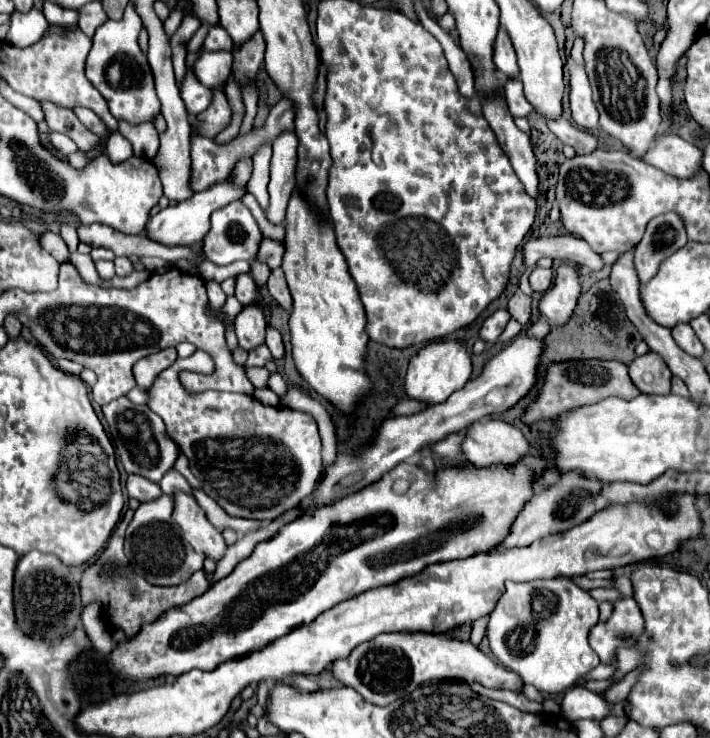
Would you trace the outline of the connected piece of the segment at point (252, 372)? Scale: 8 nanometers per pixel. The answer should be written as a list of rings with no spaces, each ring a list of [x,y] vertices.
[[[244,367],[246,377],[252,381],[254,387],[266,387],[266,379],[268,379],[268,369],[264,367]]]

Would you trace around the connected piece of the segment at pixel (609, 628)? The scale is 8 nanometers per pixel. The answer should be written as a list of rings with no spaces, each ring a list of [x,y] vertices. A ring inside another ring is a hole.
[[[630,597],[614,603],[612,617],[606,623],[598,623],[590,631],[590,645],[600,655],[600,661],[610,661],[620,647],[634,647],[646,631],[642,611]]]

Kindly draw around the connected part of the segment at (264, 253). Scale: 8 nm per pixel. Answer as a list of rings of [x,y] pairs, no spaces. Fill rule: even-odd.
[[[264,237],[260,241],[260,259],[266,259],[268,267],[270,269],[276,269],[280,265],[280,259],[282,259],[282,253],[284,253],[284,247],[280,241],[274,241],[270,237]]]

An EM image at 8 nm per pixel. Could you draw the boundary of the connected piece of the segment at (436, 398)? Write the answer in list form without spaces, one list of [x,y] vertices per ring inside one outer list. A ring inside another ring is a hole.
[[[446,339],[446,341],[432,341],[422,347],[408,365],[404,385],[410,399],[422,399],[428,405],[436,405],[446,401],[454,391],[462,389],[472,375],[472,361],[470,353],[460,339]]]

